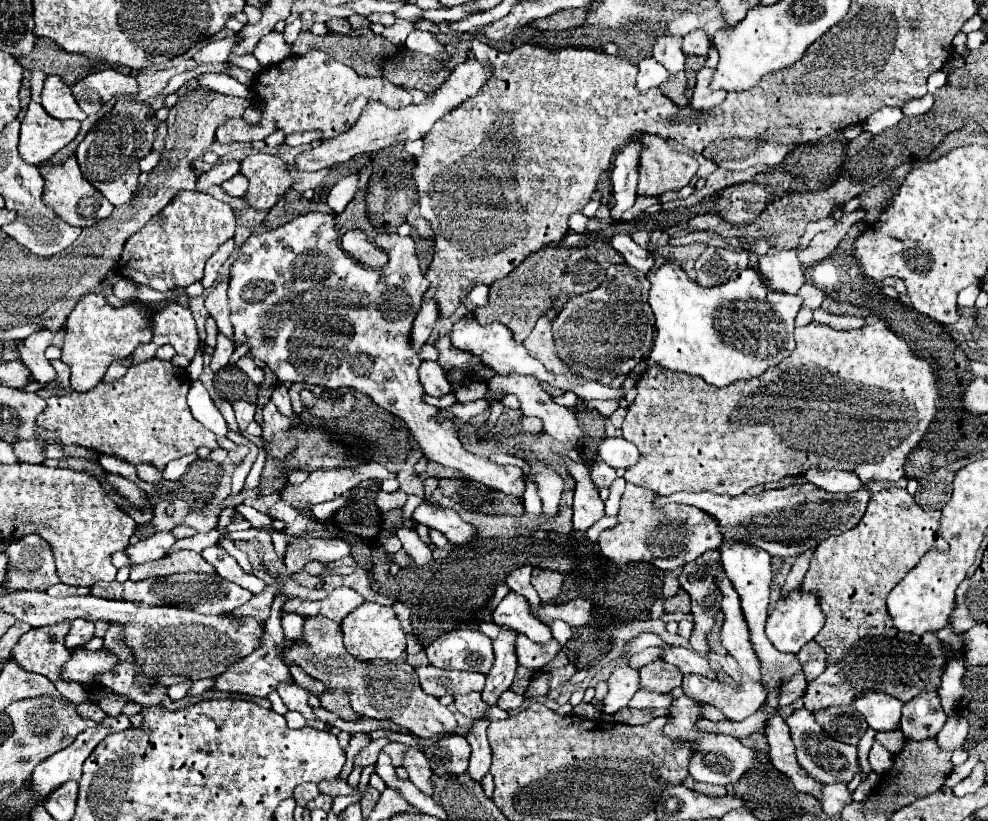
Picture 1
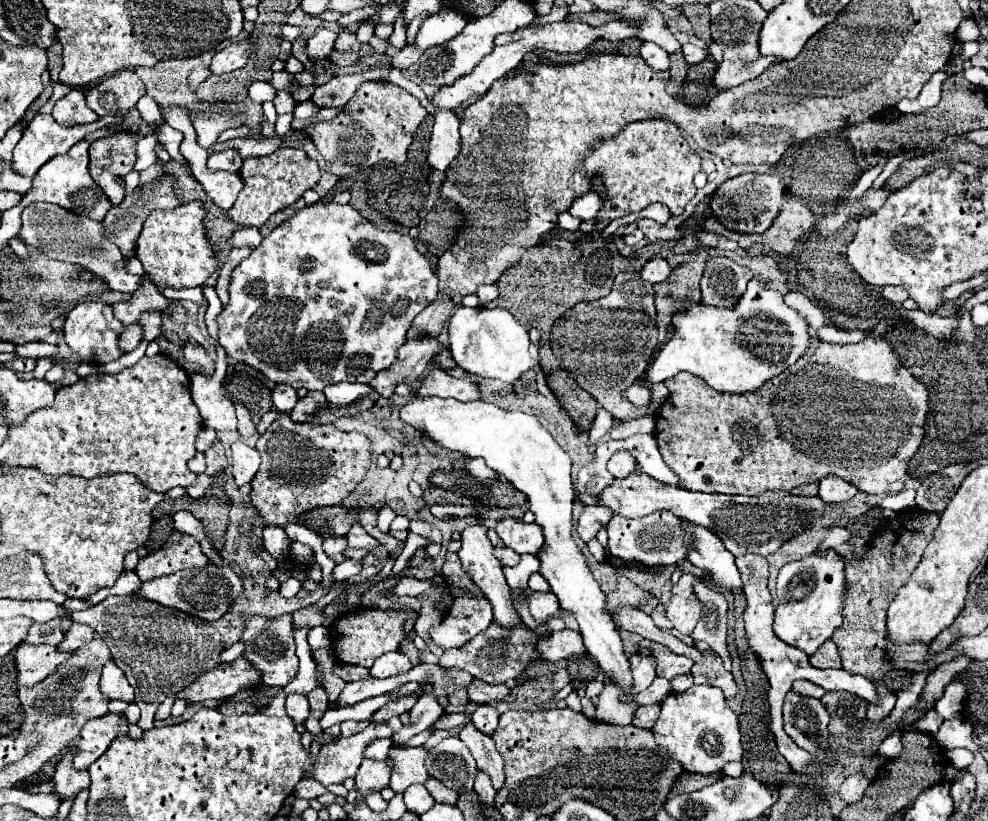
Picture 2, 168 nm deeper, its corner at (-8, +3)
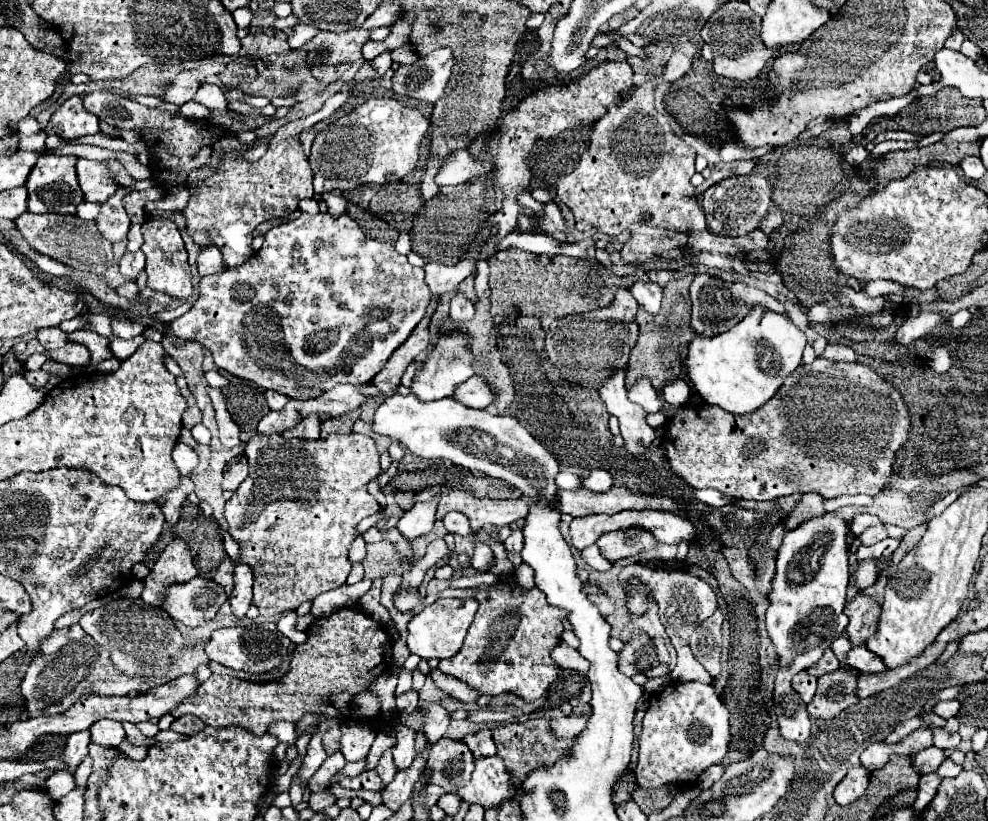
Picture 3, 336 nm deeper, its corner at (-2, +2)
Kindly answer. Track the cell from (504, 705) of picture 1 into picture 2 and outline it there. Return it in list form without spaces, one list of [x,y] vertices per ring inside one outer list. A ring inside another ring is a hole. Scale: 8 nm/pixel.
[[[475,681],[471,689],[467,689],[469,701],[473,703],[493,703],[493,701],[503,701],[511,695],[511,689],[507,685],[489,685],[485,681]]]

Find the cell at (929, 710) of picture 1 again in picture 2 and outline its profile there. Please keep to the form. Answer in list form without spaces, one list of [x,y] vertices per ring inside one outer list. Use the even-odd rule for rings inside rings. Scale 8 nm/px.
[[[965,657],[961,659],[955,659],[955,661],[947,661],[947,663],[941,663],[935,671],[929,673],[927,677],[927,683],[925,683],[925,689],[917,701],[917,707],[919,707],[919,717],[923,717],[931,707],[935,707],[935,703],[943,697],[943,691],[945,687],[949,685],[949,681],[961,673],[971,661],[967,661]]]

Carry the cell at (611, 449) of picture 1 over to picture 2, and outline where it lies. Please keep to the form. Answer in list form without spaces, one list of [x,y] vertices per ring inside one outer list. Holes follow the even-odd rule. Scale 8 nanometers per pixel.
[[[617,451],[613,453],[613,457],[609,459],[607,469],[615,475],[615,477],[627,477],[629,473],[633,473],[637,469],[637,461],[629,451]]]

